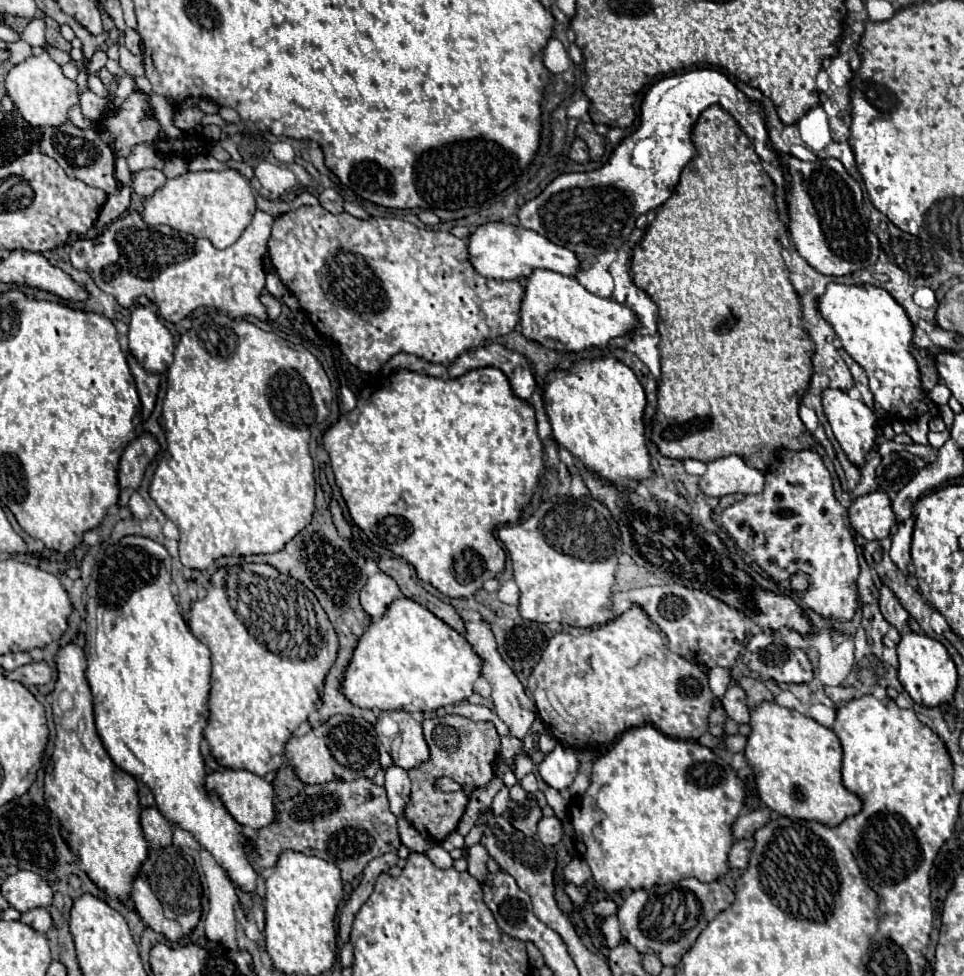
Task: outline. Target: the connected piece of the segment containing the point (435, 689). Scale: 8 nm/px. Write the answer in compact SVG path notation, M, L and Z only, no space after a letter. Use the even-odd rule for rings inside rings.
M400 597L396 599L382 619L372 621L366 635L358 641L352 661L346 667L342 691L356 705L372 711L408 711L408 713L430 713L440 707L454 705L468 699L474 693L474 681L482 673L482 659L474 647L450 625L438 619L432 611L420 603Z

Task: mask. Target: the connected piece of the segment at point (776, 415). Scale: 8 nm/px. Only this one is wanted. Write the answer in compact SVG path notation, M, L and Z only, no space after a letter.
M720 105L708 107L698 123L694 125L692 133L694 145L698 149L698 157L692 159L682 175L680 183L674 189L672 197L656 211L654 223L648 225L644 239L636 245L634 257L632 257L632 273L634 273L634 283L646 291L654 303L658 303L660 309L660 321L658 321L658 331L660 331L660 359L662 359L662 381L658 387L658 413L652 425L652 441L658 445L660 453L666 457L674 459L698 459L698 461L714 461L720 457L728 455L740 455L750 467L766 471L770 463L774 461L774 455L780 449L790 449L790 451L802 451L802 449L812 449L814 447L814 437L812 433L804 427L802 419L798 417L798 407L800 407L800 397L808 391L810 379L812 379L812 355L814 355L814 341L806 333L802 325L802 305L798 293L794 295L794 287L790 283L790 271L782 259L782 243L780 243L780 231L782 231L782 221L778 215L778 205L774 201L774 183L770 175L764 171L760 157L754 151L752 139L740 129L736 119Z

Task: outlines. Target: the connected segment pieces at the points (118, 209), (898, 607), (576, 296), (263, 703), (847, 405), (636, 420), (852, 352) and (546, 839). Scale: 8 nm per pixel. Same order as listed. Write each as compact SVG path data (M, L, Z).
M130 183L124 185L124 187L120 187L118 193L110 195L108 201L106 201L106 205L104 205L104 209L102 209L102 215L100 215L98 223L96 223L96 227L102 229L110 221L114 221L118 215L122 215L122 211L128 211L128 207L130 207L130 195L132 195L132 185Z
M880 585L880 589L878 589L878 605L880 605L882 615L886 617L886 621L892 623L902 633L906 629L906 625L908 625L908 613L902 607L900 599L892 593L890 587Z
M536 269L528 279L526 279L526 295L522 299L522 311L520 311L520 325L522 325L522 335L526 339L532 339L548 349L554 351L586 351L592 347L610 347L610 341L616 337L630 337L632 331L638 329L640 321L638 315L626 307L618 305L614 299L602 299L590 291L586 291L574 277L560 275L556 271L542 271Z
M242 563L242 565L232 565L232 567L220 567L212 579L210 579L210 589L208 595L200 601L192 603L192 615L188 619L188 627L192 631L192 635L200 641L204 641L212 653L212 691L210 691L210 717L208 717L208 725L206 725L206 741L210 743L210 751L214 755L214 759L228 769L246 769L252 771L256 775L266 775L272 771L278 771L282 765L288 763L286 753L284 753L284 745L286 741L292 737L292 733L308 721L310 713L318 709L320 705L320 693L324 687L324 679L330 671L330 667L336 661L336 653L338 653L338 637L336 631L328 619L328 615L324 613L324 609L320 607L318 599L314 597L314 593L310 589L306 589L300 581L292 579L290 575L282 575L278 573L274 567L270 565L258 565L258 563Z
M826 389L822 393L822 405L824 405L824 413L832 425L832 431L838 439L838 443L842 445L848 461L856 467L860 467L862 463L862 457L866 457L870 453L870 449L874 447L874 441L876 441L876 415L874 411L864 405L862 401L856 401L856 399L850 399L848 393L844 391L838 391L838 389Z
M616 359L578 361L570 371L552 371L544 391L544 407L554 441L584 463L586 469L614 485L644 481L654 475L646 447L646 395L630 367Z
M830 283L826 293L820 297L818 307L822 317L834 327L846 353L868 373L874 411L914 421L926 411L936 409L936 403L932 403L922 391L918 363L910 351L914 325L886 289Z
M542 817L538 823L538 837L542 843L546 845L556 845L560 843L564 831L562 831L562 823L558 817Z

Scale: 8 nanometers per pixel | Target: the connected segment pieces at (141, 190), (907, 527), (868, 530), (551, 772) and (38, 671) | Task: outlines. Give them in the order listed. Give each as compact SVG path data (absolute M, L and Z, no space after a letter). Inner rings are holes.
M144 169L144 171L138 171L138 173L132 173L134 193L138 193L142 197L150 197L164 183L166 183L166 175L158 169Z
M914 517L906 519L898 531L892 537L892 549L890 549L890 557L892 561L908 573L908 561L910 561L910 541L912 541L912 531L914 531Z
M874 491L852 501L848 509L850 527L866 539L884 539L898 523L892 511L892 501L884 491Z
M558 745L542 761L540 775L550 787L554 787L558 791L570 787L574 777L578 775L578 755L576 755L576 751L570 749L570 747Z
M30 663L26 667L18 667L12 673L6 673L8 679L14 679L22 685L46 685L52 681L52 669L48 663Z

